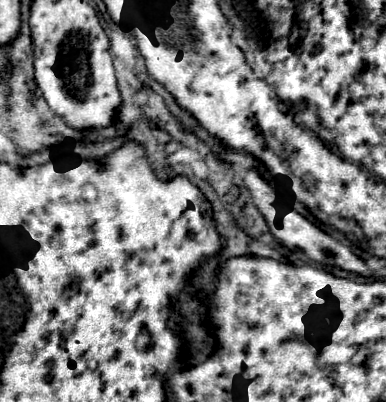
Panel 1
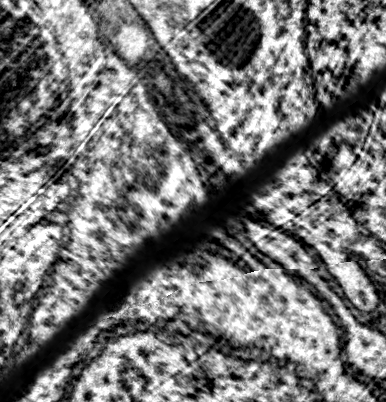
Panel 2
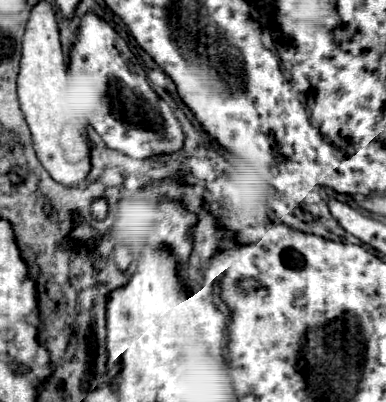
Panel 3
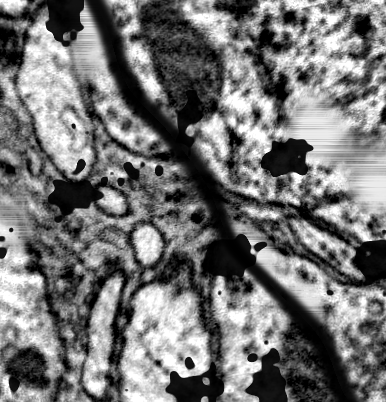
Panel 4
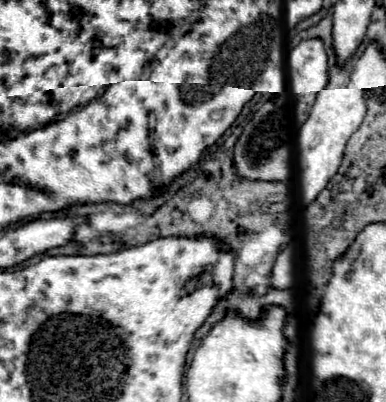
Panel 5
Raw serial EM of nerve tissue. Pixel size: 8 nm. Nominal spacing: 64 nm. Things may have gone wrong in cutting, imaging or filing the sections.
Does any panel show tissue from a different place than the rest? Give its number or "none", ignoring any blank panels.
2

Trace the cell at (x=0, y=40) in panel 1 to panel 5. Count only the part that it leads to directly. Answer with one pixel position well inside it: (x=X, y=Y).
(x=338, y=109)

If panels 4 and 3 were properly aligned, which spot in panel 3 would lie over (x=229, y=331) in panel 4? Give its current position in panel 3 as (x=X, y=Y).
(x=236, y=317)

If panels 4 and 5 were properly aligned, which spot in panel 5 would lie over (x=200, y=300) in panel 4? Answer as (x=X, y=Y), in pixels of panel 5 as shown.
(x=216, y=308)

